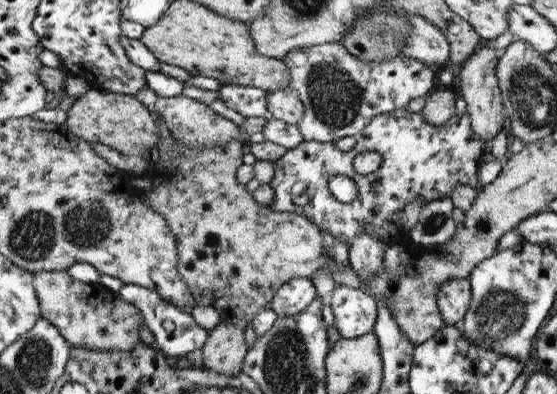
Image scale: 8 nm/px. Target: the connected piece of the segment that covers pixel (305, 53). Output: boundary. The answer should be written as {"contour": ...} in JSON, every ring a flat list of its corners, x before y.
{"contour":[[340,43,295,48,283,62,291,74,288,87,304,102,304,117,296,124,303,141,334,144,345,136,359,136,375,116,405,109,413,98,430,97,435,80,419,60,400,55,391,61,363,63]]}

